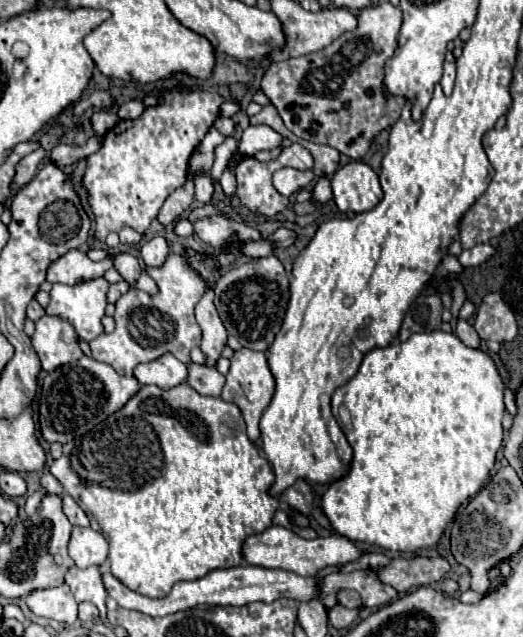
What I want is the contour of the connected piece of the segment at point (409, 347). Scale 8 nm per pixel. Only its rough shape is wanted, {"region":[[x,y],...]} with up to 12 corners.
{"region":[[439,329],[365,353],[331,399],[351,541],[437,545],[503,441],[485,351]]}

